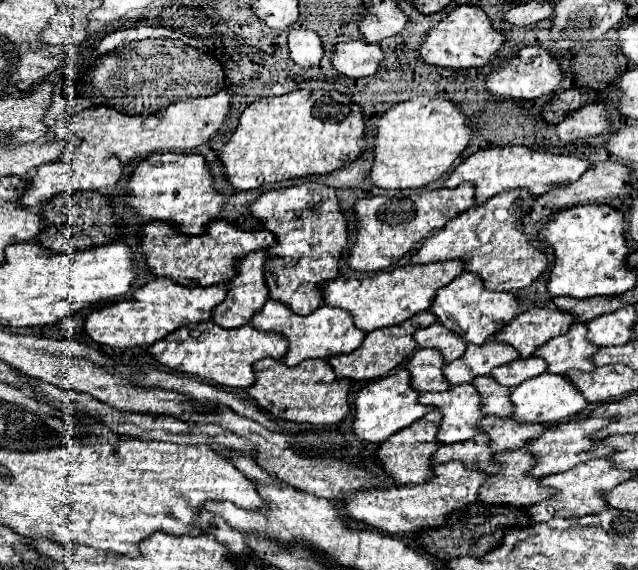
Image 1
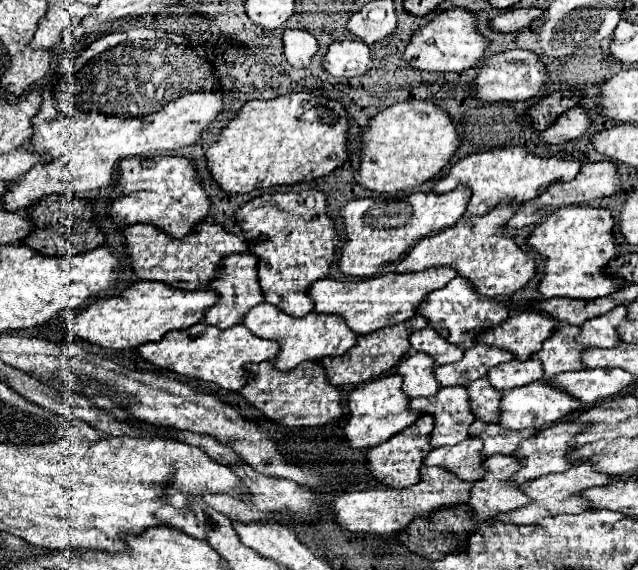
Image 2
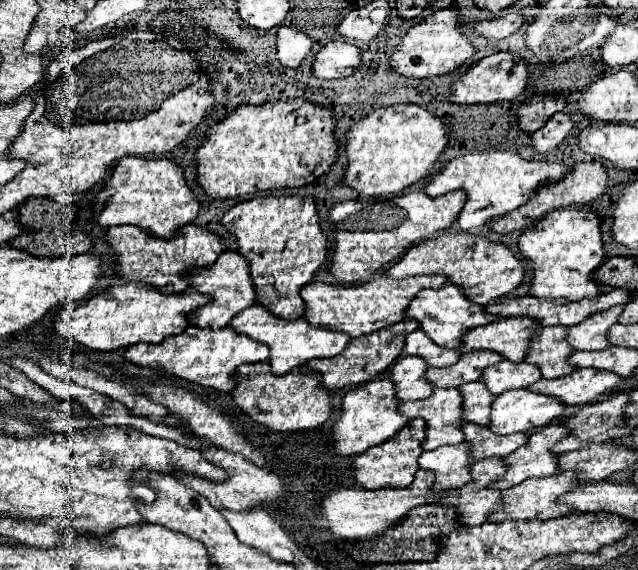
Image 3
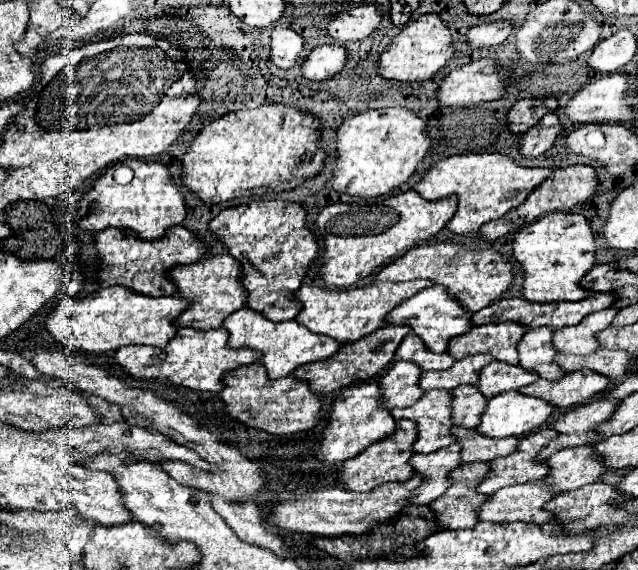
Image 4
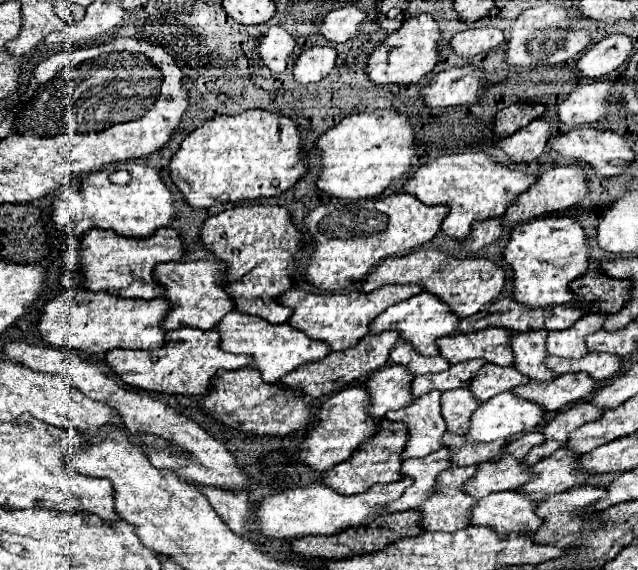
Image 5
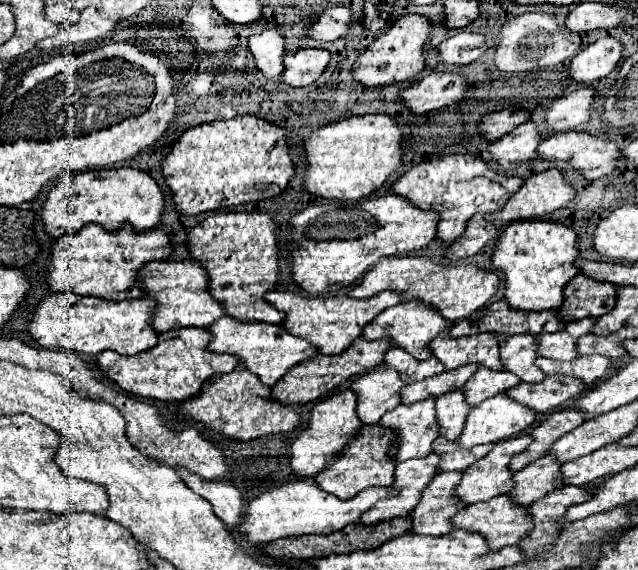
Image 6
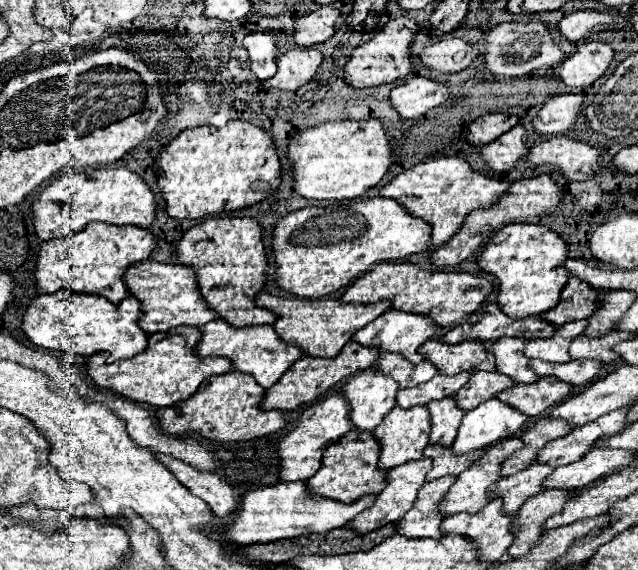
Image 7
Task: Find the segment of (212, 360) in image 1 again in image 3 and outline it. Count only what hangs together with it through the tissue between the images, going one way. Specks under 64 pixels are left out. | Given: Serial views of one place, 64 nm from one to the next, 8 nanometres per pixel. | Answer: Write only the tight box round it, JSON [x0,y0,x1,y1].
[126,324,270,392]

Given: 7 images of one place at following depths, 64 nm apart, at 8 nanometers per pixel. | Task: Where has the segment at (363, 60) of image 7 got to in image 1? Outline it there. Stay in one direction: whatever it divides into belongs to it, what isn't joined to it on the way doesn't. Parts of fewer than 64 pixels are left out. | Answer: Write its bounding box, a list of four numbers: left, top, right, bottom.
[420,4,506,68]

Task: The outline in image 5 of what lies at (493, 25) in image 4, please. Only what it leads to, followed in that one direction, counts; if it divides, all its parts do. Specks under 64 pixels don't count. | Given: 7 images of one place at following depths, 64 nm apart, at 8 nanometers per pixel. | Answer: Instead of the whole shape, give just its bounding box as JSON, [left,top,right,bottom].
[450,28,504,58]

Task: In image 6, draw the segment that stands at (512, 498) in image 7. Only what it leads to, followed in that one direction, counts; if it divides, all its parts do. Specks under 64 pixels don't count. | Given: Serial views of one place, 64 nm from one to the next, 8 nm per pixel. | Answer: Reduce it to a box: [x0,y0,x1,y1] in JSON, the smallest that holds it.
[510,454,564,506]

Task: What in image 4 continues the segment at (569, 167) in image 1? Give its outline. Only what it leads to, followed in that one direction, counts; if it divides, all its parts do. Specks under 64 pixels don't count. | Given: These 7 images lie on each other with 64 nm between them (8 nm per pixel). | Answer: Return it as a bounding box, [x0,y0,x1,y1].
[414,152,554,234]

